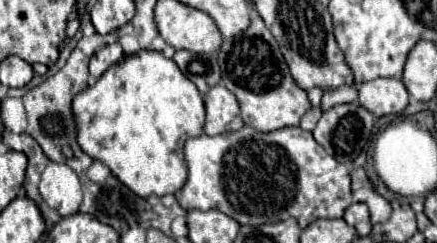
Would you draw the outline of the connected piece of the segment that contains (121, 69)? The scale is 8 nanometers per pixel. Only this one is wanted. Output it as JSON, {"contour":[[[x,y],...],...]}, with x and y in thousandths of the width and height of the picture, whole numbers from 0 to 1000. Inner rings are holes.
{"contour":[[[339,202],[279,235],[220,333],[220,350],[169,399],[165,457],[174,465],[178,580],[188,621],[247,679],[252,704],[311,802],[371,811],[403,794],[426,753],[430,704],[419,605],[435,556],[467,547],[467,416],[453,358],[407,284],[394,243]]]}

